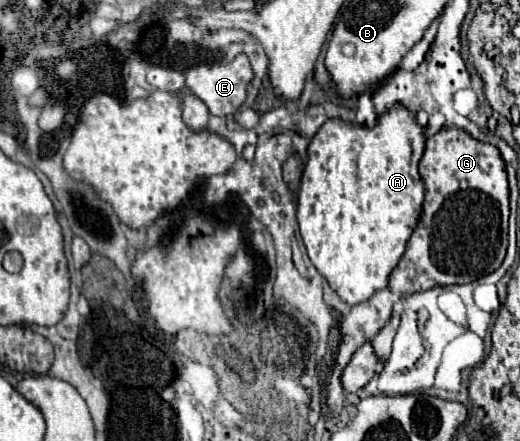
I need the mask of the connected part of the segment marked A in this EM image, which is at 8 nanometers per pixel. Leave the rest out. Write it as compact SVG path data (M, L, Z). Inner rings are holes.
M394 104L388 112L384 112L382 116L376 118L374 126L364 126L364 124L356 124L356 122L346 122L342 118L328 118L320 130L314 134L314 138L308 144L308 160L300 178L300 188L298 188L298 224L300 224L300 234L304 240L304 246L308 250L308 258L312 260L312 264L316 266L316 270L328 280L330 288L350 306L368 300L376 290L384 288L388 282L388 274L392 272L392 268L398 264L398 260L402 258L406 244L410 240L410 236L414 234L416 226L420 224L422 218L422 204L424 204L424 182L418 174L418 162L422 158L424 152L424 140L426 140L426 128L420 126L416 112L408 110L404 104Z

